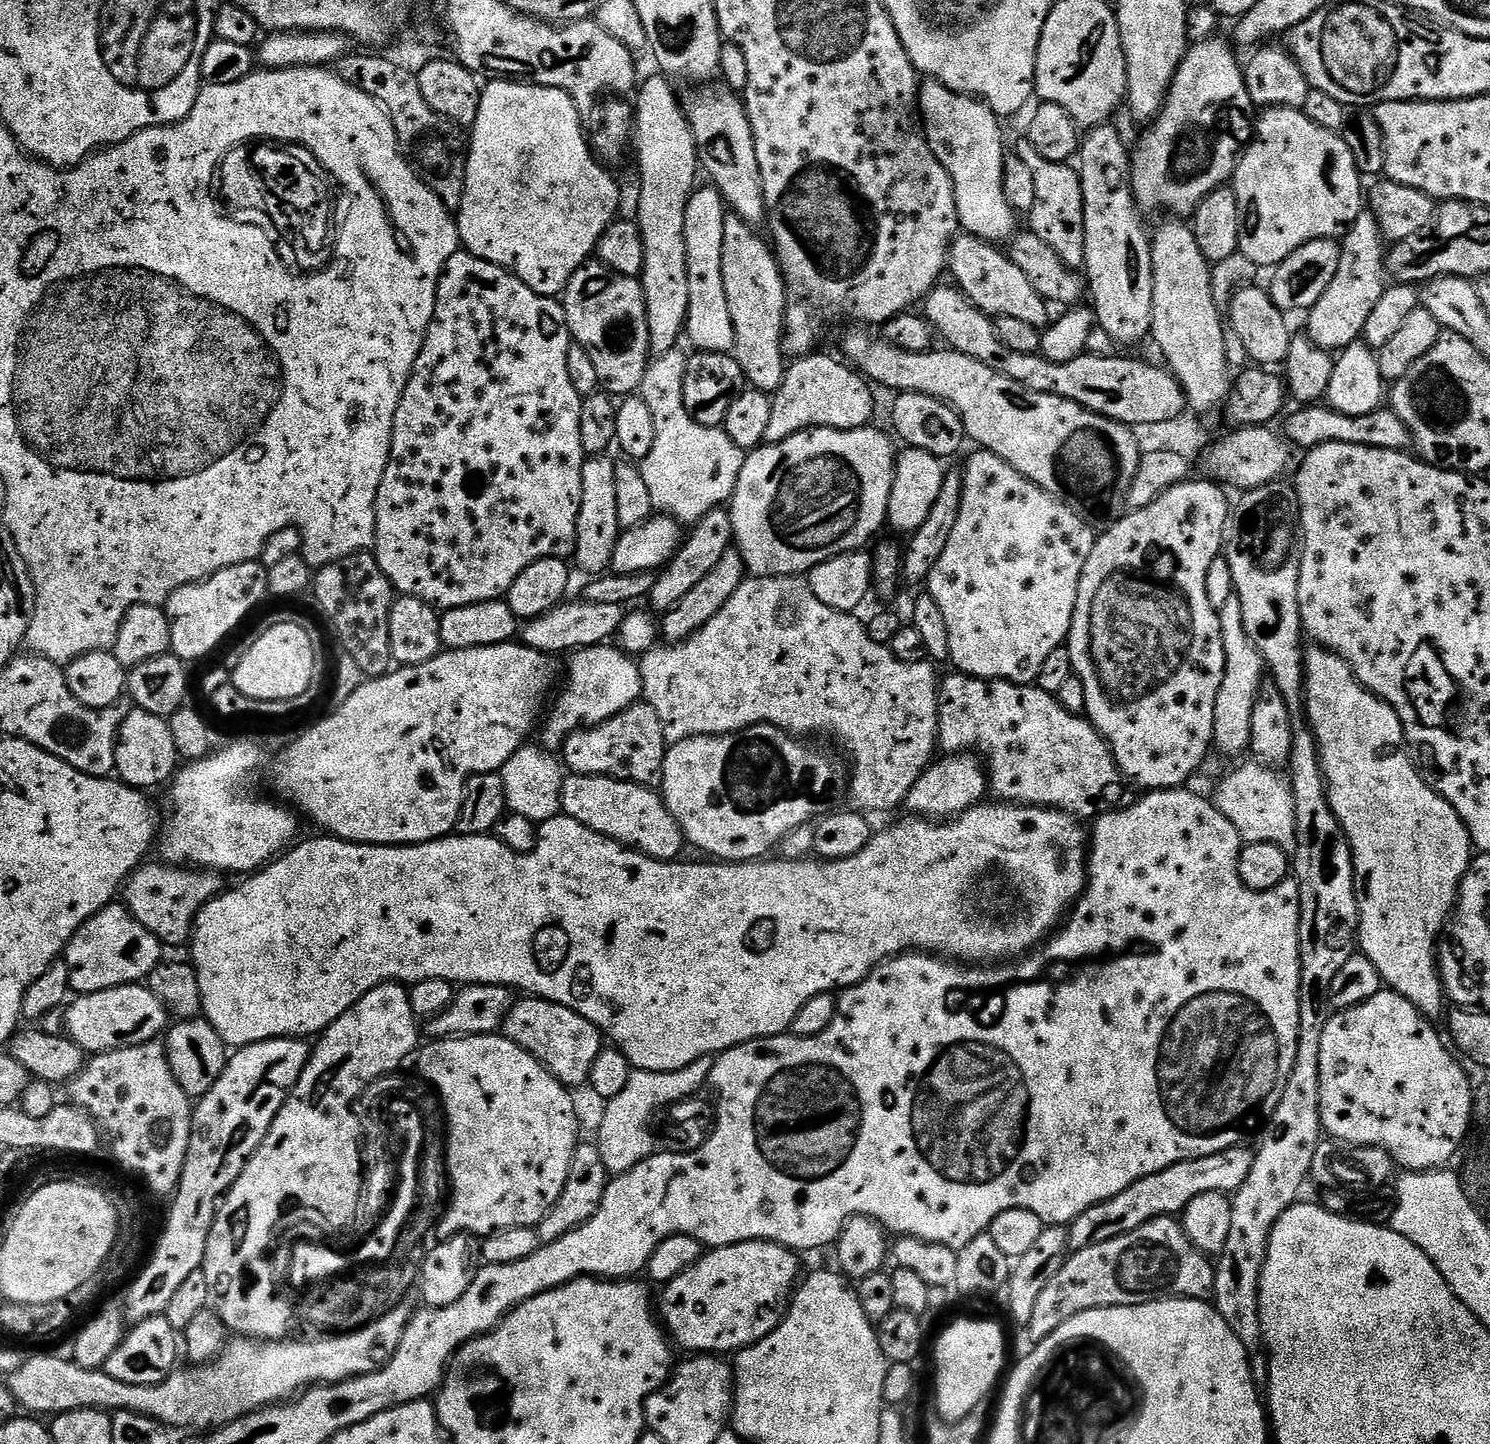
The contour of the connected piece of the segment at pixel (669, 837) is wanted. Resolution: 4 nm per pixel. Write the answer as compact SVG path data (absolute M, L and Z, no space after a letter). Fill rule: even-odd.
M568 774L562 782L562 812L563 815L574 818L574 822L582 822L582 826L590 826L590 830L655 860L675 861L679 857L676 855L686 848L682 830L678 822L674 822L674 814L670 814L670 810L664 804L663 795L655 787L647 784L632 784L628 780L616 780L613 776Z

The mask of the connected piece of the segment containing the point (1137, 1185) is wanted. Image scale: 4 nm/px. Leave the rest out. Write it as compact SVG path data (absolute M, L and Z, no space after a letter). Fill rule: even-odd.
M1237 1146L1218 1150L1218 1154L1183 1160L1174 1166L1166 1166L1166 1170L1158 1170L1158 1174L1138 1178L1138 1182L1134 1182L1134 1186L1126 1186L1122 1194L1114 1194L1114 1198L1106 1198L1080 1215L1079 1220L1071 1225L1068 1234L1069 1251L1073 1253L1101 1245L1110 1238L1130 1234L1130 1230L1138 1230L1138 1226L1146 1226L1146 1222L1163 1216L1179 1217L1186 1206L1198 1198L1198 1194L1235 1194L1250 1175L1253 1155L1251 1147Z

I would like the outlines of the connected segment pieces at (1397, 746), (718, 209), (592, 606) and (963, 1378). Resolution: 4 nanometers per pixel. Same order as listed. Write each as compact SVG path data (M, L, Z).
M1312 646L1304 653L1304 703L1303 711L1308 711L1307 727L1312 730L1312 739L1316 741L1316 748L1320 752L1320 769L1324 772L1324 782L1328 785L1328 801L1346 834L1348 844L1352 847L1352 861L1354 862L1354 886L1358 898L1358 910L1360 911L1360 939L1358 941L1359 951L1370 962L1374 962L1374 970L1378 970L1381 981L1391 991L1406 998L1416 1009L1426 1017L1443 1017L1446 1012L1446 993L1444 983L1440 981L1440 970L1438 967L1438 943L1436 939L1444 928L1444 923L1449 923L1453 915L1456 899L1460 897L1460 884L1468 873L1468 867L1474 859L1474 845L1462 818L1458 818L1458 810L1446 802L1440 793L1436 791L1431 783L1428 784L1420 777L1418 769L1412 765L1408 757L1409 749L1406 747L1402 722L1398 714L1384 700L1379 700L1374 693L1368 691L1359 682L1352 672L1352 667L1340 656L1335 656L1327 648Z
M714 186L697 187L686 206L686 282L690 290L686 340L697 352L727 352L734 350L734 326L726 301L726 286L722 286L722 226L726 205Z
M583 598L577 600L577 604L561 602L546 614L523 621L518 632L519 643L549 654L557 654L556 652L571 654L580 648L609 643L620 631L626 615L625 605L613 606L610 602L590 602Z
M960 1320L957 1324L952 1324L940 1337L936 1340L936 1408L935 1415L940 1419L953 1424L962 1418L966 1418L966 1414L970 1414L970 1410L974 1410L974 1406L985 1403L992 1392L992 1387L1001 1379L1004 1368L1004 1332L992 1320Z

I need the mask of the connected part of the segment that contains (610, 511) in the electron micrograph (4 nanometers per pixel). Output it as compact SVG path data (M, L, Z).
M609 455L587 457L582 468L582 498L576 519L576 551L573 559L586 576L605 573L610 567L613 550L622 529L618 522L615 497L616 465Z

